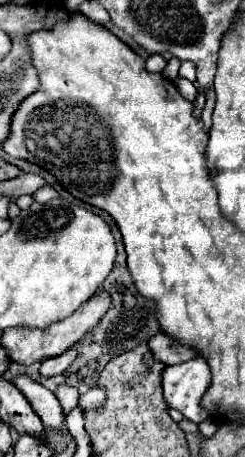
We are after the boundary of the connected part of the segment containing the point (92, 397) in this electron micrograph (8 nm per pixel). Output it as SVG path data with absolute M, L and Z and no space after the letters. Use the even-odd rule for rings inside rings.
M93 385L84 393L79 400L79 407L82 410L98 409L106 402L106 393L104 389Z

